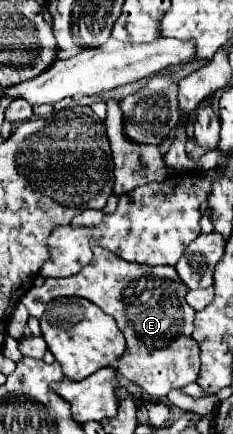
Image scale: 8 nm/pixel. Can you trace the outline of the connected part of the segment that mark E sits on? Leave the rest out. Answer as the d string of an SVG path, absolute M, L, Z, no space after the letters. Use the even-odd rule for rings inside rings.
M93 246L93 260L89 266L69 278L45 278L45 284L41 288L33 286L33 290L29 290L21 302L35 318L41 318L47 302L59 296L79 296L95 302L103 312L115 318L127 340L127 348L117 360L117 372L139 384L155 400L161 400L169 394L169 390L195 382L199 374L199 346L191 338L195 310L187 306L185 294L187 286L181 282L177 272L123 262L113 252L101 250L101 246ZM173 292L175 310L167 310L165 302Z

